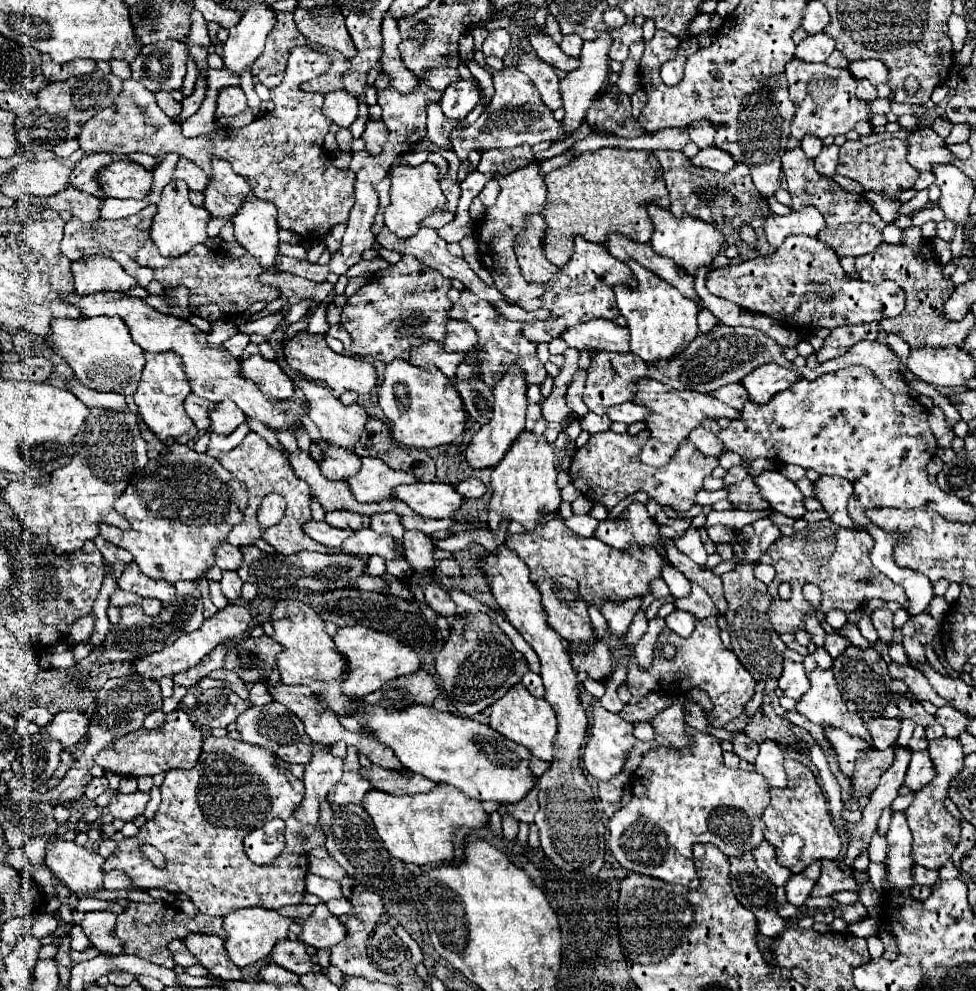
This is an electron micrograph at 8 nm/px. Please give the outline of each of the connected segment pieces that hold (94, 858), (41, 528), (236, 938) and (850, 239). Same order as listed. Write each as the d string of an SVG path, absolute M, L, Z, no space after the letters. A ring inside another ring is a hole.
M56 839L54 843L46 845L44 863L52 869L52 873L62 879L74 893L76 891L96 891L102 883L102 863L94 849L80 847L74 841Z
M90 409L86 421L74 435L74 459L68 465L52 471L50 481L46 481L42 485L30 485L26 481L26 485L20 487L20 481L10 481L2 489L2 499L6 499L6 503L18 513L18 517L22 519L24 527L30 533L48 535L48 541L54 545L58 555L74 553L74 551L82 549L86 539L94 539L98 535L100 523L108 523L108 525L122 527L122 529L128 527L126 519L122 519L122 515L114 509L114 501L122 495L122 489L126 489L126 485L130 483L132 473L146 467L146 463L148 463L146 441L140 437L138 421L130 411Z
M264 907L236 909L228 915L224 915L222 919L224 919L222 929L226 931L226 953L236 967L246 967L246 965L252 965L256 961L266 959L270 955L272 947L280 939L288 937L288 927L292 925L292 919L282 917L278 911L270 911Z
M800 147L784 153L782 171L786 175L786 185L788 185L788 191L792 197L790 209L798 211L806 205L816 207L826 219L826 229L820 233L826 233L826 245L830 245L838 253L838 257L866 255L882 243L882 229L886 227L886 223L876 213L876 209L862 195L848 193L836 181L820 175L814 169L814 159L806 157ZM862 227L864 227L864 233L862 233Z

